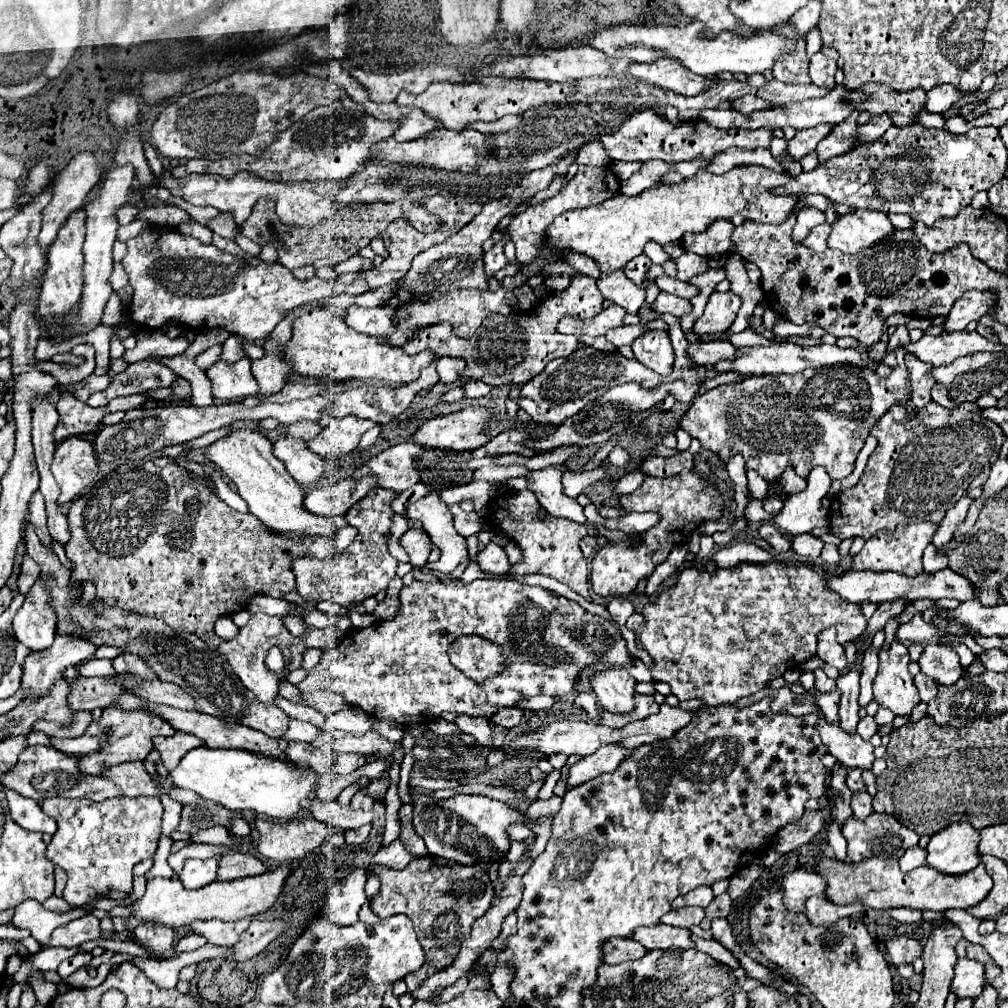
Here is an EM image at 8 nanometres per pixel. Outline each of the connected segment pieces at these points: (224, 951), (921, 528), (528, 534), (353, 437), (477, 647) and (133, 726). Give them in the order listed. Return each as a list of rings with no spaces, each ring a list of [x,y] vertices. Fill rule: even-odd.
[[[207,944],[199,950],[193,952],[183,952],[183,954],[175,954],[167,960],[143,960],[143,958],[135,958],[133,962],[161,988],[175,988],[177,980],[179,980],[179,970],[187,964],[195,964],[201,960],[209,960],[209,958],[217,958],[217,956],[227,956],[231,954],[229,948],[221,948],[221,946],[213,946]]]
[[[911,522],[911,524],[899,524],[893,532],[877,532],[873,538],[869,538],[863,546],[863,550],[853,556],[855,570],[873,570],[873,572],[899,572],[905,576],[917,576],[923,572],[921,558],[923,548],[931,544],[933,534],[937,532],[937,524],[933,522]]]
[[[521,490],[515,494],[501,494],[493,504],[489,506],[487,520],[493,522],[495,528],[503,530],[519,548],[523,558],[513,564],[511,572],[515,576],[527,576],[527,574],[545,574],[551,576],[563,584],[567,584],[571,590],[581,594],[585,600],[591,600],[589,594],[589,566],[587,560],[579,548],[579,540],[587,536],[587,528],[583,524],[571,522],[567,518],[553,518],[547,516],[545,520],[537,518],[539,502],[529,490]],[[503,510],[503,514],[501,514]]]
[[[345,416],[345,418],[333,418],[327,428],[319,432],[313,440],[309,440],[309,448],[319,454],[321,458],[341,458],[347,452],[355,450],[361,436],[373,428],[375,422],[361,420],[357,416]]]
[[[461,636],[449,646],[451,664],[473,682],[483,682],[499,672],[505,672],[501,648],[481,636]]]
[[[111,704],[111,708],[103,710],[101,720],[93,721],[87,727],[85,734],[101,738],[101,752],[81,756],[79,766],[87,774],[99,774],[111,768],[113,764],[145,760],[147,754],[153,750],[151,740],[155,736],[173,736],[175,728],[171,728],[171,724],[167,724],[165,720],[159,720],[159,716],[151,716],[151,712],[125,712],[123,708],[117,708],[115,704]],[[107,728],[111,728],[111,736],[107,736]]]

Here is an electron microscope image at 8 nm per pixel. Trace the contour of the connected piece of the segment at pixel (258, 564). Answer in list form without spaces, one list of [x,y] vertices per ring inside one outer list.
[[[171,458],[127,462],[119,466],[77,498],[71,504],[67,518],[71,540],[67,542],[65,552],[73,564],[71,584],[81,586],[89,580],[97,588],[99,608],[121,608],[139,616],[159,618],[171,628],[195,634],[211,648],[217,648],[223,642],[213,632],[213,624],[219,616],[245,610],[249,598],[255,594],[281,598],[283,592],[295,590],[295,576],[291,572],[293,558],[305,554],[315,558],[335,556],[355,538],[355,528],[345,526],[333,540],[323,536],[287,540],[261,524],[253,514],[241,514],[229,508],[209,490],[205,480],[191,476],[189,470],[183,470]]]

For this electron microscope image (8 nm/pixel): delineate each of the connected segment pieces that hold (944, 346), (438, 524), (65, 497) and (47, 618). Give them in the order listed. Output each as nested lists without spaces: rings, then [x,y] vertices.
[[[947,332],[939,336],[923,334],[919,342],[909,342],[907,346],[903,346],[905,352],[917,356],[921,362],[927,362],[931,366],[951,364],[953,360],[971,352],[999,352],[999,348],[1005,346],[987,342],[987,338],[977,332]]]
[[[431,490],[421,500],[413,502],[407,508],[407,516],[411,520],[419,520],[431,542],[441,550],[441,558],[435,564],[429,564],[433,570],[449,574],[457,568],[457,564],[469,558],[467,544],[455,532],[453,516],[437,490]]]
[[[71,436],[55,450],[51,472],[61,488],[59,504],[71,502],[97,476],[97,460],[89,440]]]
[[[39,578],[13,618],[17,640],[27,644],[31,650],[43,650],[55,638],[55,612],[51,612],[47,600],[47,582]]]

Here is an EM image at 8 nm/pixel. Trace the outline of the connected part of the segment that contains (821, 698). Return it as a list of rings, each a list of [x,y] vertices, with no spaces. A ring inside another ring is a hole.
[[[809,690],[809,694],[815,698],[815,702],[819,704],[825,720],[831,724],[831,722],[837,722],[839,720],[839,698],[841,698],[841,692],[839,690],[831,690],[831,692],[819,692],[819,690]]]

